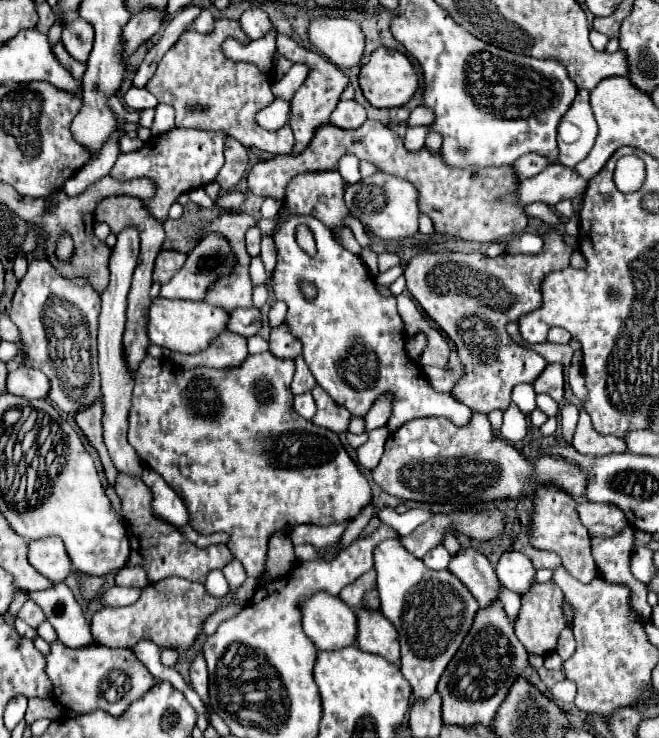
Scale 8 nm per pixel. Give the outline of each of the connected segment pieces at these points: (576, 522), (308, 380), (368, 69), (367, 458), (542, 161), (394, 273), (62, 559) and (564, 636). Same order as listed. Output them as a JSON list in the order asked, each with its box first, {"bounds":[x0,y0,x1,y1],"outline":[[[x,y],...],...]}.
[{"bounds":[530,484,596,582],"outline":[[[552,484],[540,486],[534,494],[534,512],[530,516],[530,544],[538,550],[556,552],[562,558],[562,566],[580,582],[590,582],[596,576],[596,564],[590,554],[590,536],[578,518],[574,498],[562,488]]]},{"bounds":[292,356,316,396],"outline":[[[298,356],[296,358],[296,372],[294,372],[294,380],[292,380],[292,394],[298,396],[298,394],[304,394],[304,392],[310,392],[314,386],[316,386],[314,376],[310,374],[302,356]]]},{"bounds":[360,48,418,108],"outline":[[[378,48],[376,52],[370,54],[370,60],[360,70],[360,88],[364,98],[374,108],[398,108],[404,106],[414,96],[418,88],[418,74],[412,62],[402,52]]]},{"bounds":[358,426,390,471],"outline":[[[386,426],[368,432],[368,442],[358,448],[358,463],[361,466],[372,471],[378,465],[388,434],[390,432],[386,430]]]},{"bounds":[514,152,550,180],"outline":[[[532,152],[532,154],[526,154],[526,156],[522,156],[520,160],[516,160],[516,162],[514,162],[514,170],[516,170],[516,174],[518,174],[520,180],[526,180],[526,178],[530,178],[530,176],[540,174],[548,164],[550,164],[550,162],[548,162],[546,156]]]},{"bounds":[376,266,402,288],"outline":[[[396,266],[396,268],[390,268],[388,272],[384,272],[384,274],[378,274],[378,278],[376,278],[376,284],[378,286],[384,286],[384,288],[390,288],[390,284],[398,278],[402,274],[402,266]]]},{"bounds":[28,538,72,582],"outline":[[[60,538],[32,540],[28,550],[30,564],[52,582],[64,582],[72,572],[72,562],[64,550]]]},{"bounds":[555,627,576,661],"outline":[[[566,627],[560,633],[555,651],[565,661],[574,654],[575,648],[576,641],[572,629]]]}]

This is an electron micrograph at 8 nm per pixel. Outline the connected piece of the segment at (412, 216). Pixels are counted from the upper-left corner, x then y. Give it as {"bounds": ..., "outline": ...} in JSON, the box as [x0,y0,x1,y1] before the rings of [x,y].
{"bounds":[344,172,418,240],"outline":[[[378,172],[374,174],[374,184],[350,184],[344,192],[344,202],[348,210],[354,216],[358,216],[364,224],[368,224],[380,240],[398,240],[418,234],[418,190],[414,188],[414,184],[408,184],[406,180]]]}

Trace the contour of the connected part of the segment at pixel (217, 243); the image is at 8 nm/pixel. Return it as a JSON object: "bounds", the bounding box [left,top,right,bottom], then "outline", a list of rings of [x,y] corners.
{"bounds":[160,236,234,300],"outline":[[[206,236],[188,254],[188,260],[182,266],[182,270],[176,272],[176,276],[160,288],[160,296],[170,300],[204,300],[204,292],[208,292],[208,284],[216,280],[216,276],[224,276],[226,272],[232,272],[232,264],[234,260],[228,242],[224,242],[224,238],[220,236]]]}

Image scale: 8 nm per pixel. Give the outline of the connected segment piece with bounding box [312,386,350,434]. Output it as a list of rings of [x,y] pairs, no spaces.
[[[316,386],[312,390],[312,396],[316,400],[316,406],[318,406],[318,412],[316,416],[312,418],[312,422],[316,426],[322,426],[322,428],[328,428],[336,434],[342,434],[348,430],[348,420],[350,420],[350,414],[340,408],[320,386]]]

